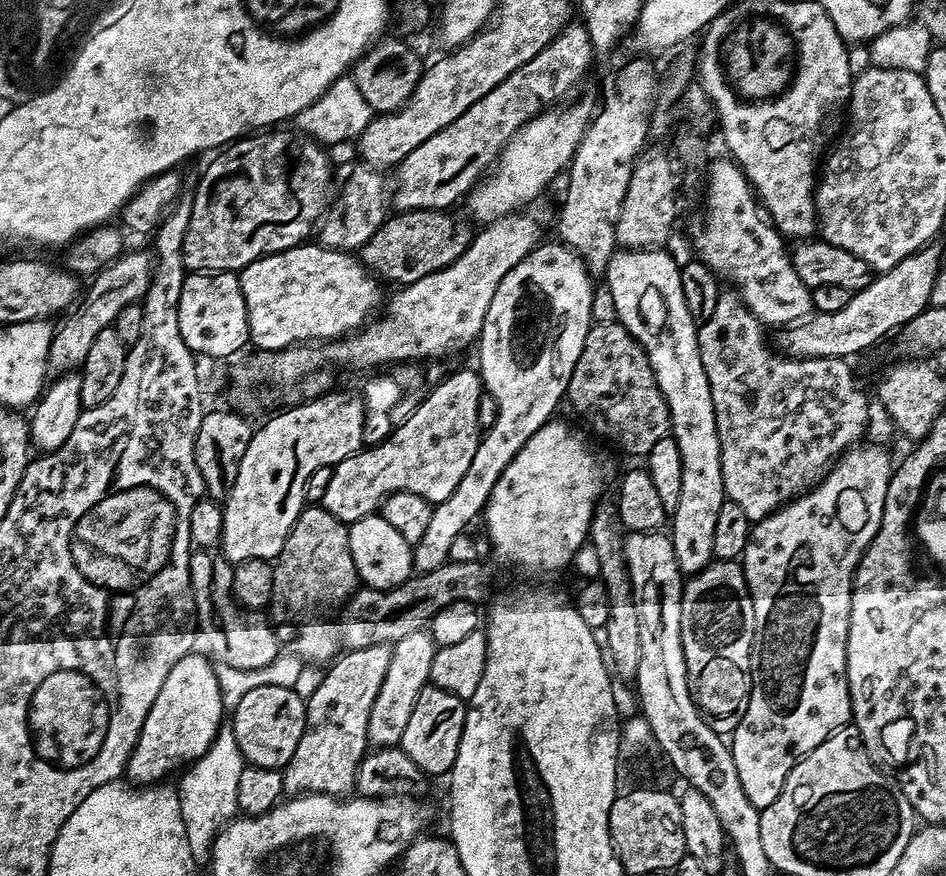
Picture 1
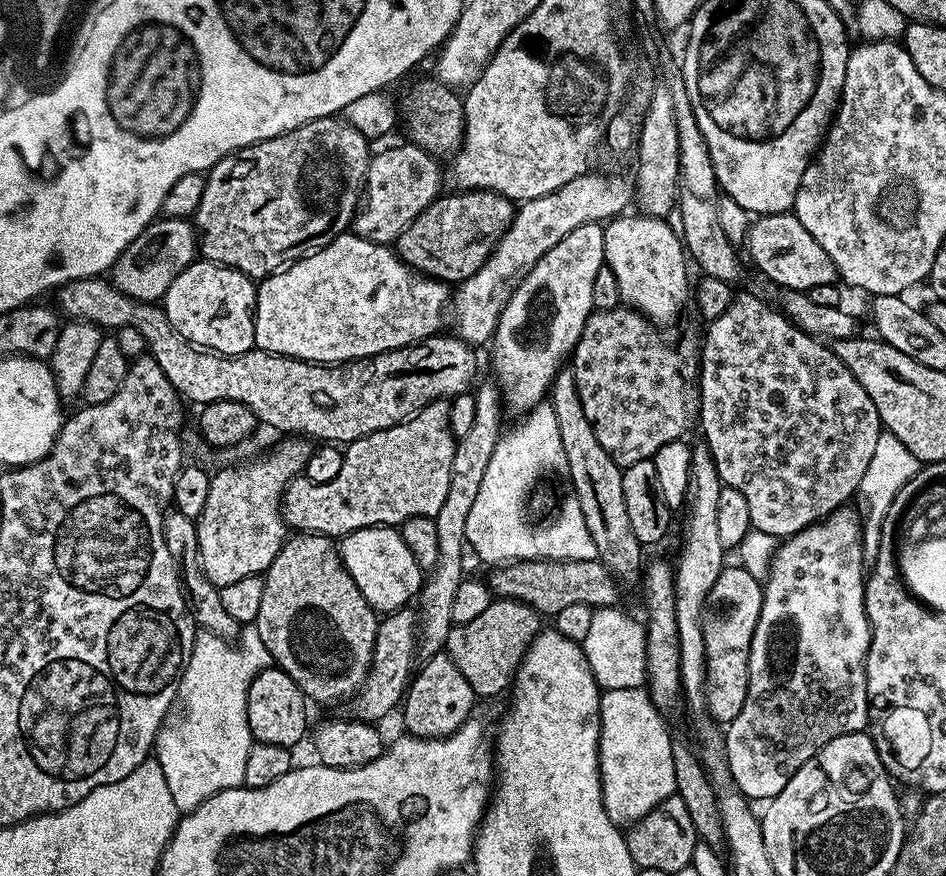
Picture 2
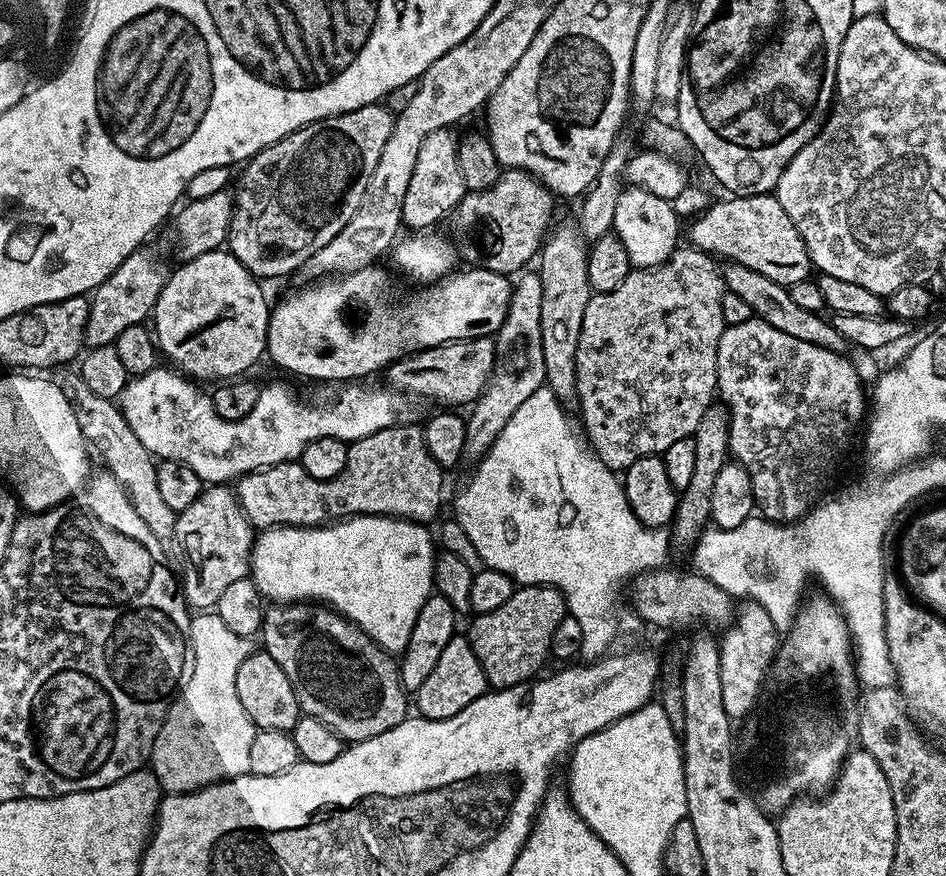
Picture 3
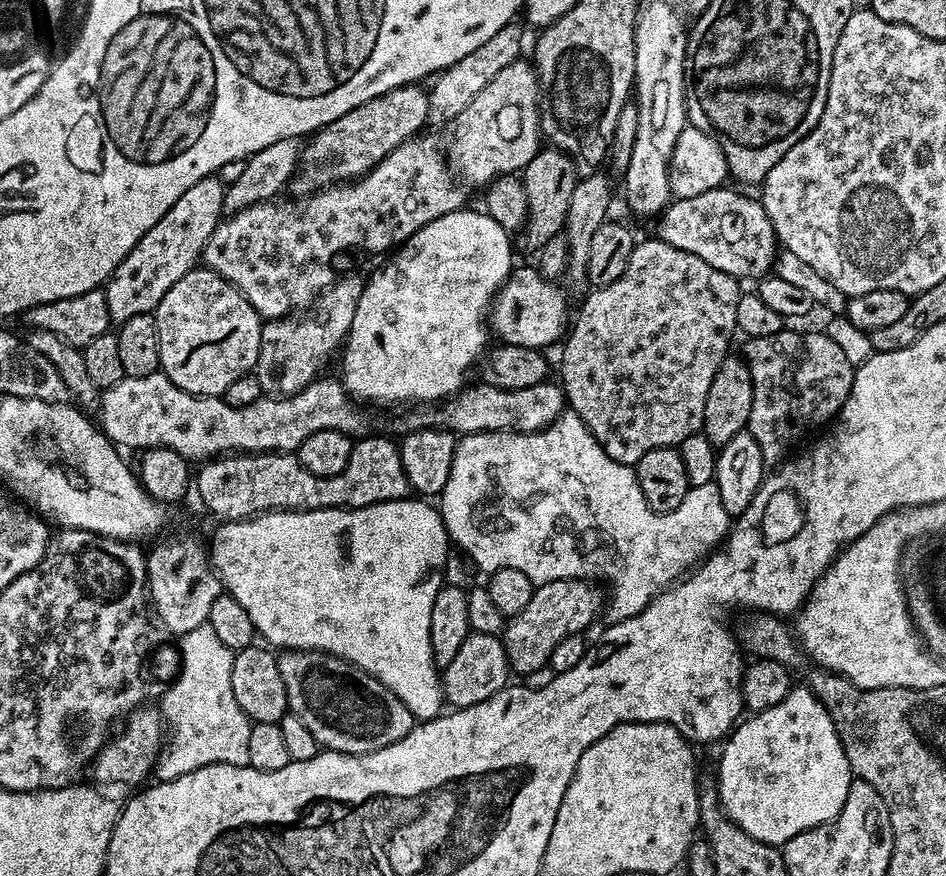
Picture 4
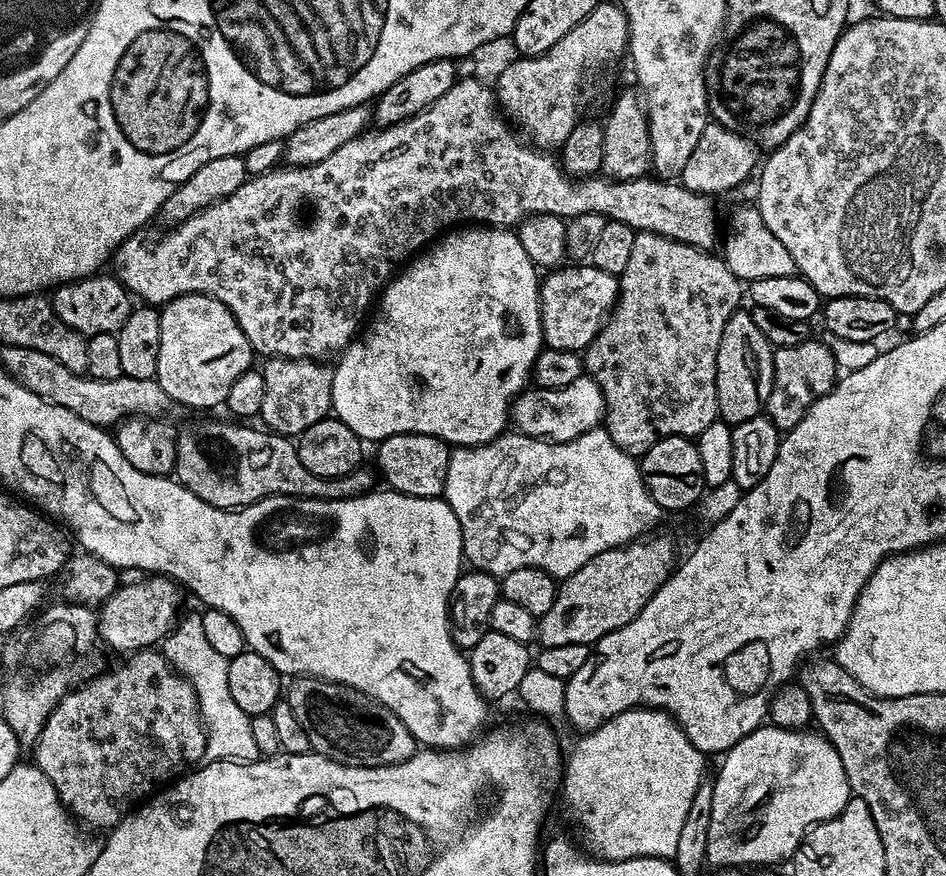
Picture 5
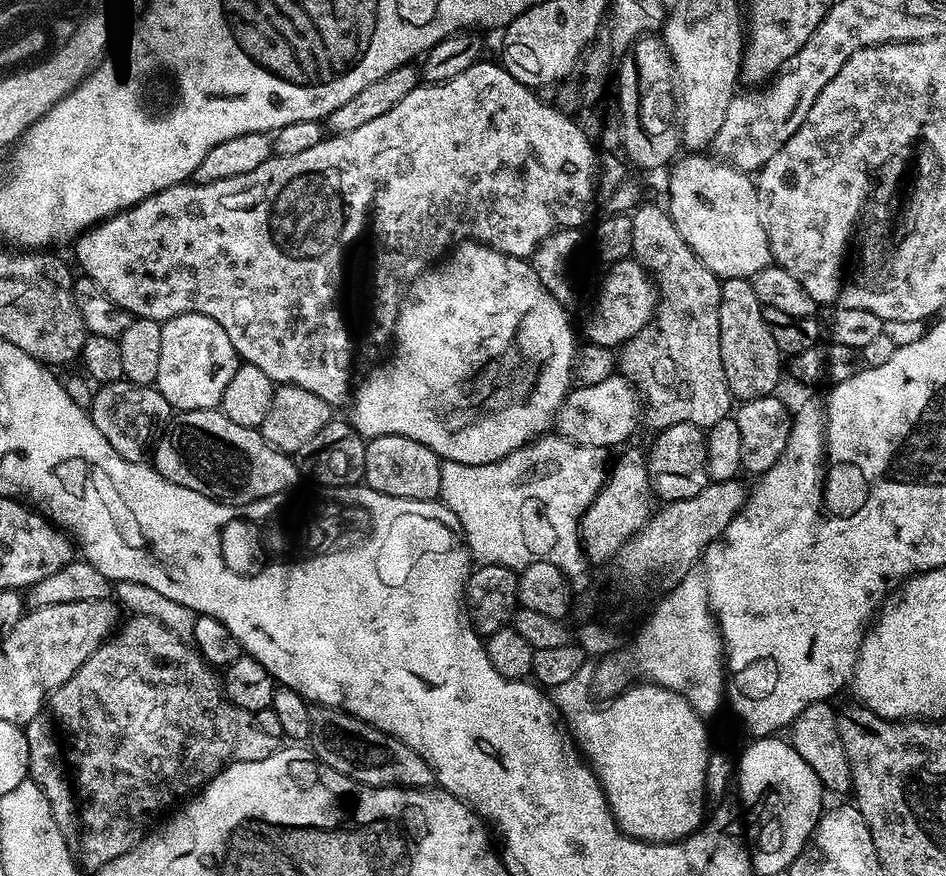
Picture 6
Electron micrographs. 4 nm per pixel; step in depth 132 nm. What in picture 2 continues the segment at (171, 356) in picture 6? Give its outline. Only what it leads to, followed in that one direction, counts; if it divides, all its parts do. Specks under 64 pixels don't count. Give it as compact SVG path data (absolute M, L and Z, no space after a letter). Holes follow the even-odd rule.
M197 258L192 261L166 290L162 301L164 313L170 318L174 330L191 344L224 356L237 356L253 351L254 322L256 321L256 289L253 277L216 264L213 260Z

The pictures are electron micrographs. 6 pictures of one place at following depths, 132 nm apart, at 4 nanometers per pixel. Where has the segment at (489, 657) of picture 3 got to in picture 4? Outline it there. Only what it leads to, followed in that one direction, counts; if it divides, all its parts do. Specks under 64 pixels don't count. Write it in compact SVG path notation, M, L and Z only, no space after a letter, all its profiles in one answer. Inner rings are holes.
M555 580L554 582L536 585L534 594L526 605L526 610L522 610L517 616L511 617L504 625L502 639L509 669L513 673L521 672L524 676L538 671L540 667L543 669L547 665L554 646L558 646L558 642L562 642L562 638L579 636L585 631L583 628L590 627L592 619L599 612L601 615L602 609L606 604L605 593L600 593L596 588L599 587L593 586L586 580Z

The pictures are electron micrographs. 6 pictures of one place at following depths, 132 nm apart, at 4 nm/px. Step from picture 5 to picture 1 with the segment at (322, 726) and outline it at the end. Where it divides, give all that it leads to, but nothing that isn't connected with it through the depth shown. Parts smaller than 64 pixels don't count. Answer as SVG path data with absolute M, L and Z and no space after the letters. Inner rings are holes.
M305 506L298 514L286 542L282 546L279 556L274 561L274 590L272 591L272 603L270 605L270 616L282 629L283 635L296 640L295 651L305 661L324 660L328 662L337 655L338 632L328 620L324 620L324 611L327 608L335 609L343 605L344 601L356 591L358 577L356 574L356 563L354 554L350 550L350 538L348 537L349 525L343 524L330 510L322 506Z

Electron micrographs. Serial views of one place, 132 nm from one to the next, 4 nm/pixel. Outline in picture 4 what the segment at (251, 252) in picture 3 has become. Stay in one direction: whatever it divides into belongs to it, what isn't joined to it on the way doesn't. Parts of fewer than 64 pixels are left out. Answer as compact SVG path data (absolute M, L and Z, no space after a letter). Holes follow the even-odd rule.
M403 84L362 106L354 106L342 118L330 122L305 143L298 171L291 181L291 191L296 194L311 194L334 184L343 184L360 179L382 158L386 158L398 146L421 131L428 119L428 92L416 84Z

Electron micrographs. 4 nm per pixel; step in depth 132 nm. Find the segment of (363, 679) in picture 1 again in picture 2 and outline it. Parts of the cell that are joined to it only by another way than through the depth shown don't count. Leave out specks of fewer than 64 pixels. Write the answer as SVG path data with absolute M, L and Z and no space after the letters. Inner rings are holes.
M412 606L389 612L381 619L378 626L378 638L374 642L376 653L372 655L372 668L368 672L368 681L354 697L355 715L359 719L380 722L376 720L390 715L395 708L397 711L401 707L408 685L414 675L414 665L418 660L420 622L417 609Z

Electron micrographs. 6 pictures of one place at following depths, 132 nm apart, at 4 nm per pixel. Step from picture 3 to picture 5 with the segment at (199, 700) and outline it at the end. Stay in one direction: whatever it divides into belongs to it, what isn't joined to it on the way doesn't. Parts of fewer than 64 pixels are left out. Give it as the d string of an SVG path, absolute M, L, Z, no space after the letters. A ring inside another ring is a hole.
M185 615L172 629L172 633L162 641L162 651L173 668L192 683L192 688L200 699L204 731L208 734L204 760L237 760L240 764L252 764L261 759L261 754L250 730L252 717L238 707L238 702L234 702L234 698L230 698L230 681L226 679L228 660L210 647L210 641L206 639L206 634L202 630L200 615L187 616Z

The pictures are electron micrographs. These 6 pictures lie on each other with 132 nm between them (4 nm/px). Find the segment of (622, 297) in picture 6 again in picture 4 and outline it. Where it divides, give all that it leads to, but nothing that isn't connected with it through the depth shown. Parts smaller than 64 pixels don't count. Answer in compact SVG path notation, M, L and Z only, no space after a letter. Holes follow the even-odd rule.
M513 267L512 273L492 300L490 328L495 339L497 336L497 341L505 344L541 350L548 350L556 339L559 341L569 327L570 312L568 316L568 300L564 297L565 289L556 283L555 279L540 273L539 267Z

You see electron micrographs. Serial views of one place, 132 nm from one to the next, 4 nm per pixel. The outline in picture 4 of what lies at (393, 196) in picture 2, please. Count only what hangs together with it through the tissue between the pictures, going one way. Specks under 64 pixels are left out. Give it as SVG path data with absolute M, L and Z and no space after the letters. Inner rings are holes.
M517 58L510 66L506 66L506 70L501 70L495 78L490 78L490 82L486 82L486 87L475 96L474 102L470 102L470 106L466 106L466 110L462 110L462 114L458 114L456 119L451 121L450 129L452 128L452 137L449 138L448 144L446 140L446 159L453 173L455 173L461 181L463 181L462 179L465 180L465 182L463 181L465 185L481 184L481 186L487 186L498 176L519 173L528 165L530 158L534 158L534 154L540 151L542 147L542 133L540 131L540 94L540 80L536 77L535 67L533 67L529 61L527 64L524 58Z

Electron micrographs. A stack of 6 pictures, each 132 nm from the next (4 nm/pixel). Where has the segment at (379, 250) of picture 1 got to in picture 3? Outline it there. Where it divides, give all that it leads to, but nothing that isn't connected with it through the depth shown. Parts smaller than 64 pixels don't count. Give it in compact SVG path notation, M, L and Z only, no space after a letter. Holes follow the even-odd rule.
M505 168L489 188L465 191L450 217L450 223L458 235L480 243L483 267L511 277L527 269L531 260L533 263L537 259L553 227L552 203L552 191L541 180L535 180L530 173L517 168Z

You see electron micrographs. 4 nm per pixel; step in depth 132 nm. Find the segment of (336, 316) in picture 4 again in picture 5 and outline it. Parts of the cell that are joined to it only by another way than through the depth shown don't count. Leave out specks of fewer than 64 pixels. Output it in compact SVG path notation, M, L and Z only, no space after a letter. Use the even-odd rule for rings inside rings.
M268 358L263 363L266 394L259 419L265 429L280 436L299 438L314 422L332 412L332 368L327 363L283 358Z

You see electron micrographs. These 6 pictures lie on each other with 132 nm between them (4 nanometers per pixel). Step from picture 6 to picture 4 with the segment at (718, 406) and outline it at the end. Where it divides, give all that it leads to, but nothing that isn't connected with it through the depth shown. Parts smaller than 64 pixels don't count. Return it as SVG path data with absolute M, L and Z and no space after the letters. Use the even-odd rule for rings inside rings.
M641 239L635 245L626 270L617 281L593 287L583 297L580 313L575 313L563 341L558 377L567 407L582 418L598 446L614 462L633 466L642 454L677 447L690 434L703 429L706 393L714 374L718 374L718 366L729 355L728 343L736 332L734 314L742 291L737 277L714 270L698 254L686 254L686 250L670 246L670 242L651 239Z

